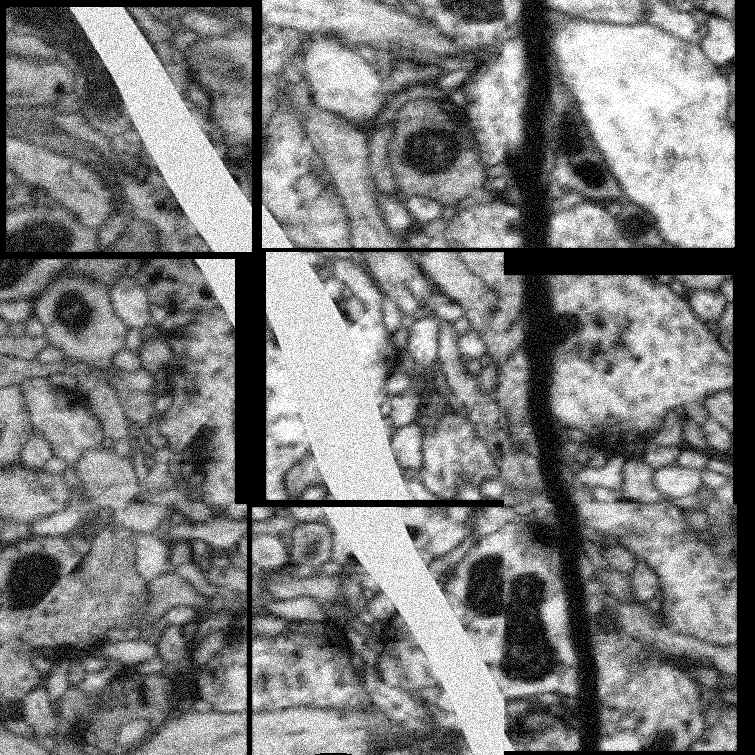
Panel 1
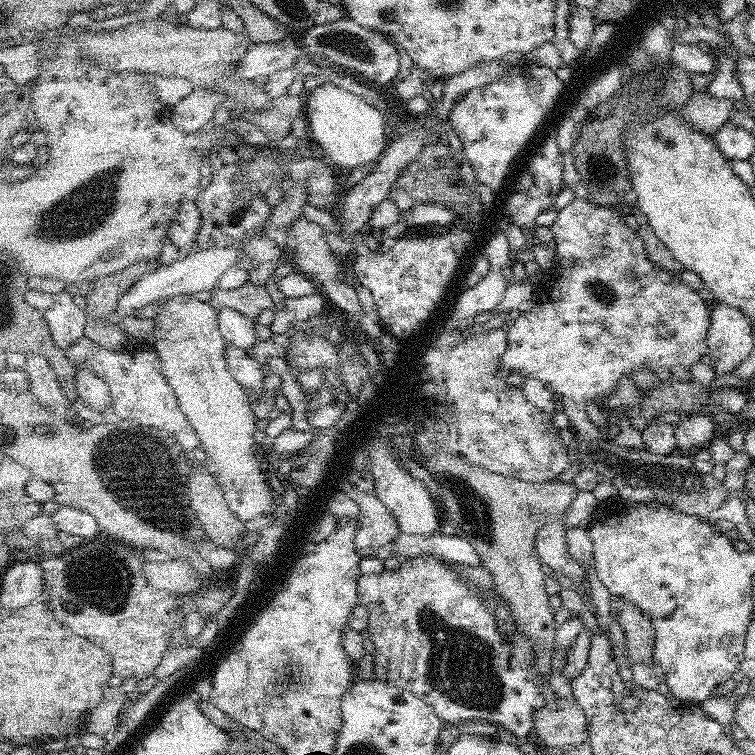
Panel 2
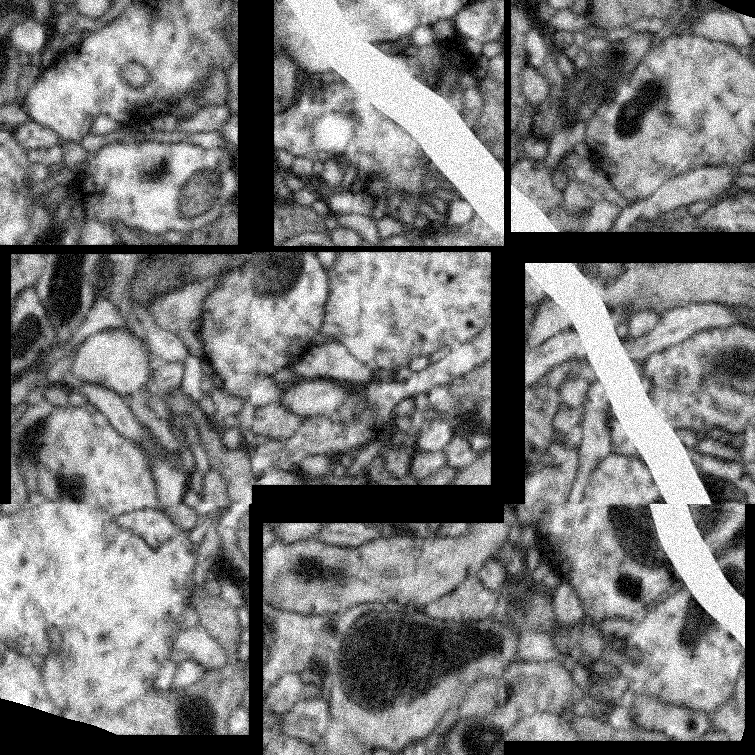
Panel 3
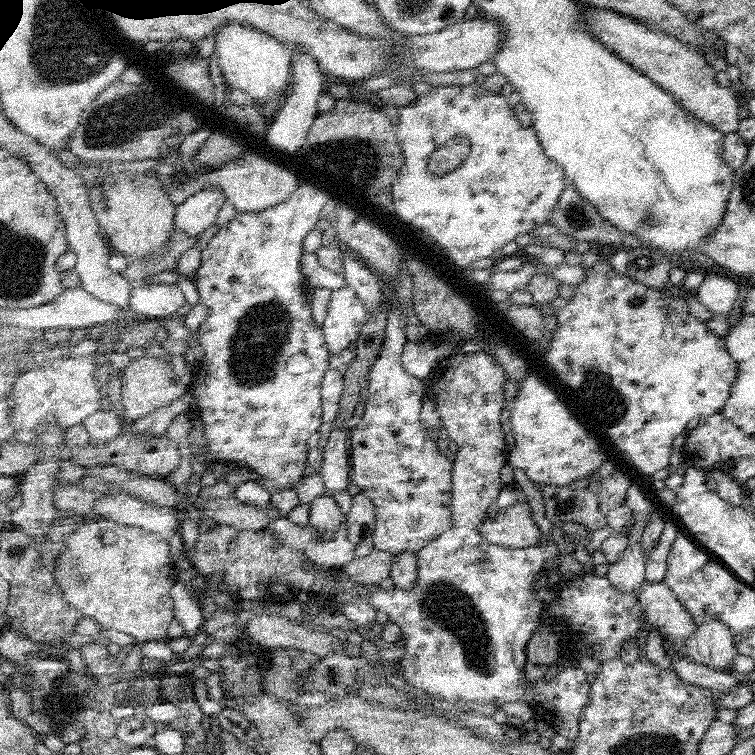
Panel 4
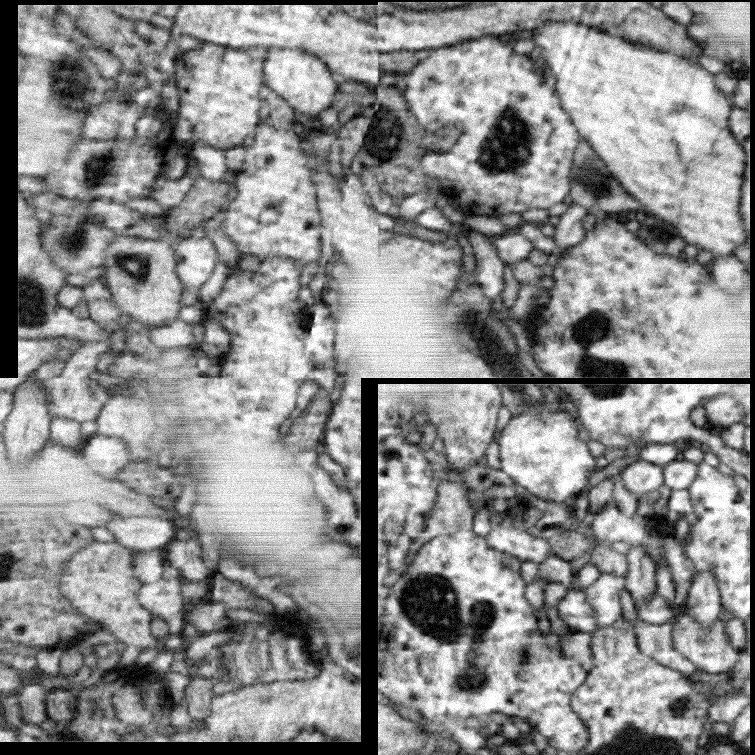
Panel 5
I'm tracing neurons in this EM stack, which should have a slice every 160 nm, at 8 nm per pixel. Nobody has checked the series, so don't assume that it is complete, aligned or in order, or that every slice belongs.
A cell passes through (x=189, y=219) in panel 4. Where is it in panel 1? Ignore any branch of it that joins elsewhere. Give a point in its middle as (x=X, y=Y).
(x=132, y=304)

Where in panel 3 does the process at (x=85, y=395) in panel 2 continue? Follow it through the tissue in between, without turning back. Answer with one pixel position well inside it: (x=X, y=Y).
(x=284, y=694)

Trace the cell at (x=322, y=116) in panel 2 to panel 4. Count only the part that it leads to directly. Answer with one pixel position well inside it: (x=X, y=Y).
(x=251, y=60)

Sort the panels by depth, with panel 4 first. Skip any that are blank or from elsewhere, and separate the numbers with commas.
4, 5, 1, 2, 3

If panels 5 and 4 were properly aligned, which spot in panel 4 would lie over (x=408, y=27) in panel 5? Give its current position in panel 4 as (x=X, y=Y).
(x=396, y=59)

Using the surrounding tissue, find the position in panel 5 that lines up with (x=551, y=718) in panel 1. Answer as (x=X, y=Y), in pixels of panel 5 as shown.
(x=500, y=744)

